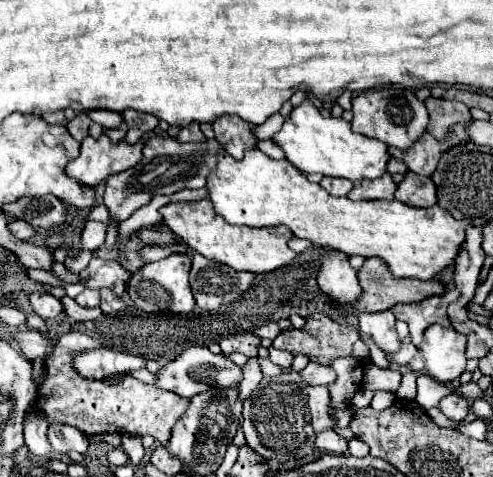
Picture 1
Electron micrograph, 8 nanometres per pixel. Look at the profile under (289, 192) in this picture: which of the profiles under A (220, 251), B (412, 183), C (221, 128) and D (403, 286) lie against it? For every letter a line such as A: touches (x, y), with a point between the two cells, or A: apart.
A: touches (247, 225)
B: touches (412, 205)
C: touches (234, 157)
D: touches (395, 275)

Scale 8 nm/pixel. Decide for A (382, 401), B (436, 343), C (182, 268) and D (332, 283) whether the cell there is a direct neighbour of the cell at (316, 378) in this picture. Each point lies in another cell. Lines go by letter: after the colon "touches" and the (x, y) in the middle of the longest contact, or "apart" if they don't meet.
A: apart
B: apart
C: apart
D: apart

